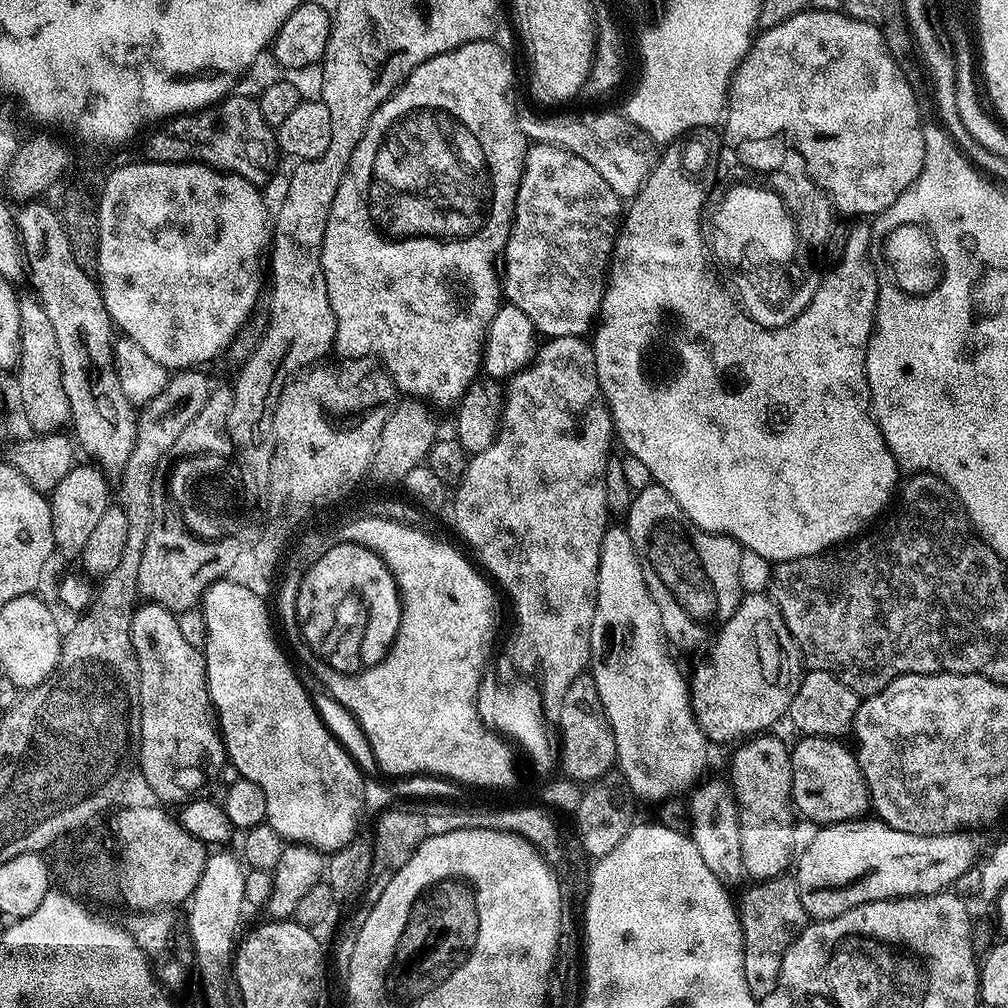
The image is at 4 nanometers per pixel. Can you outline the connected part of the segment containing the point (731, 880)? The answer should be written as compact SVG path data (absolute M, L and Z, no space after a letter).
M727 779L708 780L705 784L697 783L691 789L692 797L686 800L690 835L694 846L698 846L698 854L702 854L702 862L720 879L725 886L733 886L740 879L745 879L744 855L742 854L742 830L740 829L740 806L732 793L731 783Z

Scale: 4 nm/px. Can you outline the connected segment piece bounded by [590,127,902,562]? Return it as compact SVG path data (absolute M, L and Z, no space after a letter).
M715 127L698 128L686 136L681 136L679 140L672 141L659 153L648 180L641 186L640 193L632 197L627 205L626 215L616 238L616 246L612 250L608 282L604 285L600 315L590 343L594 350L594 362L598 366L600 389L604 401L612 411L615 435L619 443L620 440L624 443L623 451L645 464L653 481L661 484L671 494L674 502L678 502L680 510L703 532L718 532L730 536L739 542L741 549L762 554L762 558L769 562L793 560L829 551L859 537L869 527L867 524L891 500L893 503L894 493L902 476L896 463L896 455L888 449L888 443L880 433L876 417L872 414L872 395L866 378L866 350L868 339L874 331L876 303L882 287L876 275L876 268L872 264L874 232L871 232L864 222L851 225L847 229L843 253L832 269L837 268L825 280L823 277L819 281L810 304L789 324L761 331L760 326L756 328L756 324L744 320L744 316L739 313L741 305L732 296L733 301L728 297L727 290L716 281L717 273L712 268L713 273L708 269L710 256L706 251L702 217L711 197L712 185L718 180L716 171L720 168L720 140L722 141L721 133Z

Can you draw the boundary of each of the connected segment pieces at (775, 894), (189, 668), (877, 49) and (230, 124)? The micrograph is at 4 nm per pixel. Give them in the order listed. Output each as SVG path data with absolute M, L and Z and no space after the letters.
M791 875L760 878L738 896L740 929L744 943L744 969L746 986L757 1002L766 998L778 986L778 974L782 970L782 958L786 950L798 938L798 934L809 923L810 917L802 906L798 886Z
M144 602L137 607L134 615L132 615L132 645L134 646L134 654L138 658L138 670L140 671L140 751L138 753L138 772L144 775L144 780L148 783L148 788L157 796L165 805L172 804L175 800L179 802L187 801L189 798L195 797L199 788L204 788L208 784L208 779L219 770L225 767L226 753L224 750L224 742L220 739L220 730L216 723L216 718L212 710L212 699L208 693L208 679L206 678L206 666L204 665L203 651L194 646L190 646L185 641L181 631L179 630L179 622L177 613L171 612L169 608L163 608L160 604Z
M843 11L838 12L799 12L794 18L782 22L773 28L761 31L752 41L744 60L736 68L732 75L732 85L728 87L728 107L726 119L723 121L722 132L732 142L739 142L746 139L758 139L760 137L779 136L790 142L791 147L800 151L804 159L807 175L812 177L821 193L832 195L834 203L838 204L842 211L853 212L856 218L875 217L877 214L887 210L890 205L907 190L918 178L918 174L924 165L924 124L920 120L921 101L916 98L914 91L906 82L901 65L897 57L890 54L890 50L884 41L885 33L874 24L858 22L852 16Z
M229 94L210 108L174 116L153 127L153 132L144 140L143 159L150 164L199 162L220 172L232 172L254 185L265 185L276 168L276 134L262 118L260 105L253 97L251 100L248 96L236 95Z

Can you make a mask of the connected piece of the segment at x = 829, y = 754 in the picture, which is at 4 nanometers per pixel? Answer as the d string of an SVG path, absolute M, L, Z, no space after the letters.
M801 735L799 739L790 748L792 804L795 811L813 820L816 826L861 819L869 811L870 801L864 775L856 761L856 752L831 736Z

